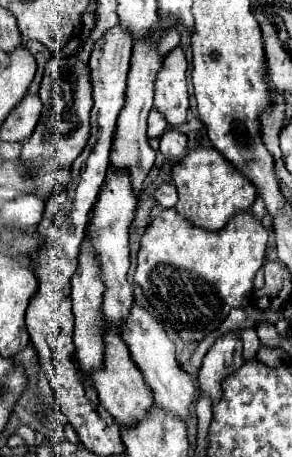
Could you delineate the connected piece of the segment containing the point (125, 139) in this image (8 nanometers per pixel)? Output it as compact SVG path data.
M133 47L125 111L121 111L121 123L117 123L117 143L113 143L113 167L129 167L129 173L133 175L133 189L137 191L137 195L141 191L145 175L155 163L155 151L147 143L147 115L153 107L153 83L159 67L161 63L153 59L153 51L149 51L147 47Z

